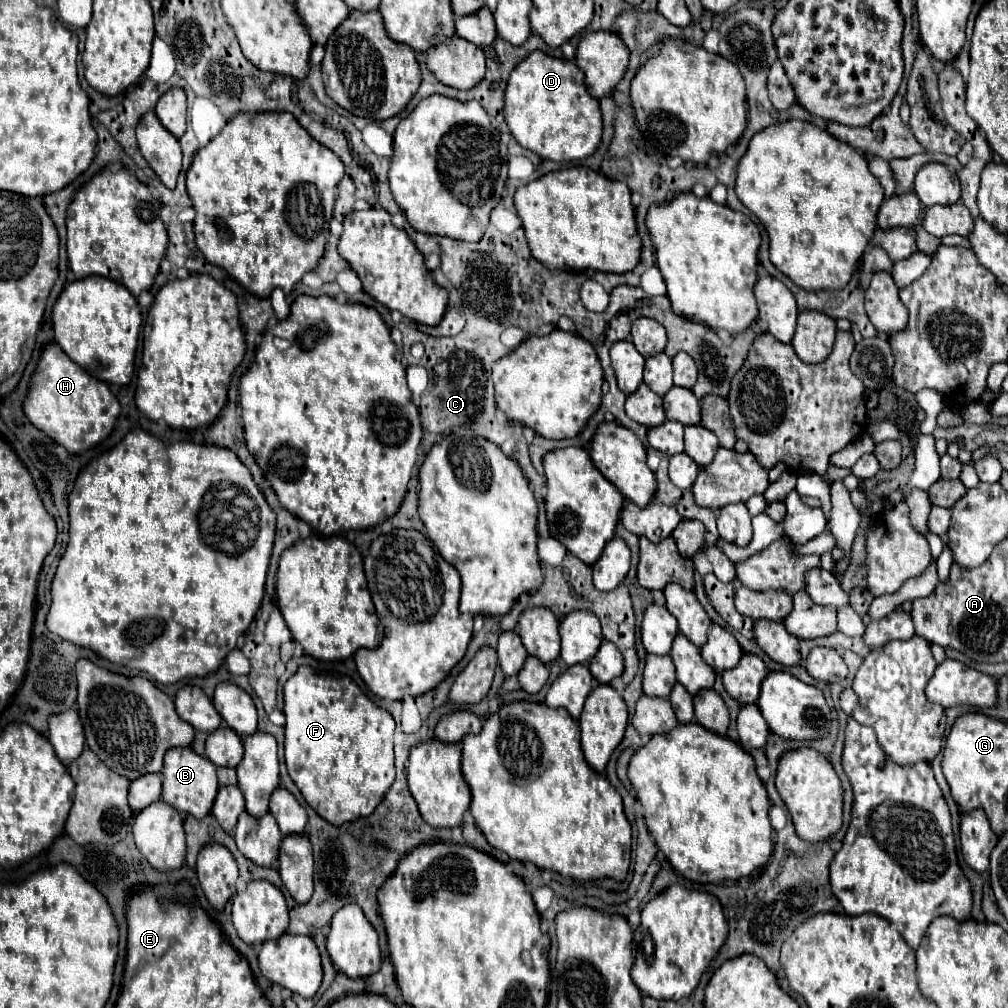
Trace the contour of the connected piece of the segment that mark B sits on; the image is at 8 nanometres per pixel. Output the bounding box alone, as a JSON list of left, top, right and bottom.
[161,747,219,819]

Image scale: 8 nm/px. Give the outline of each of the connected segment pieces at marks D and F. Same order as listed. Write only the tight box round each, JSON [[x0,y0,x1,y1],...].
[[505,51,601,161],[283,667,395,825]]

